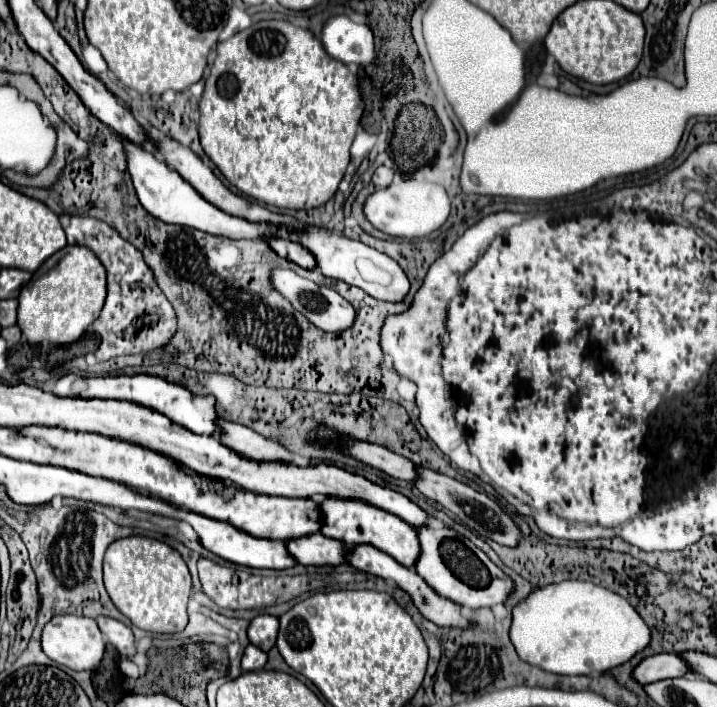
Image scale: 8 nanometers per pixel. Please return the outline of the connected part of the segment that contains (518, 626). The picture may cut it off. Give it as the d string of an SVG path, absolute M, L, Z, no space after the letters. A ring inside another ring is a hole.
M561 581L535 589L513 609L511 641L519 657L535 667L557 675L589 675L627 663L651 643L651 631L617 593L587 581Z

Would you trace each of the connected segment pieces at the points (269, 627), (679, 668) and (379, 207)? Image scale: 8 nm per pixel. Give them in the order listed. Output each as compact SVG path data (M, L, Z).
M259 615L251 621L249 625L249 641L263 649L263 651L269 651L275 641L277 641L277 631L279 631L279 619L273 617L273 615Z
M659 653L643 659L635 669L635 679L643 685L659 681L659 679L671 679L671 677L683 677L691 673L687 661L681 655L675 653Z
M397 177L389 187L377 189L365 201L365 217L383 233L393 237L425 237L431 231L439 229L451 211L451 199L441 185L423 181L423 179L405 179Z

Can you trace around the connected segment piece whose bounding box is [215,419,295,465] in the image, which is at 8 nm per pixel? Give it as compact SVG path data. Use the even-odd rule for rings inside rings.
M215 419L215 425L219 427L221 445L225 445L227 449L235 451L237 455L241 455L249 461L255 461L255 463L279 461L279 463L287 463L287 465L295 463L293 455L277 441L265 439L259 433L255 433L239 423Z

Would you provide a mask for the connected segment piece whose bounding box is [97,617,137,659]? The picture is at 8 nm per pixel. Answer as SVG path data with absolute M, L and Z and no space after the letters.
M99 617L99 619L97 619L97 625L99 625L99 629L103 631L103 635L107 637L107 641L109 641L121 655L125 655L127 659L133 659L133 655L137 653L137 649L135 649L133 631L131 631L127 625L123 625L121 621L111 619L111 617Z

